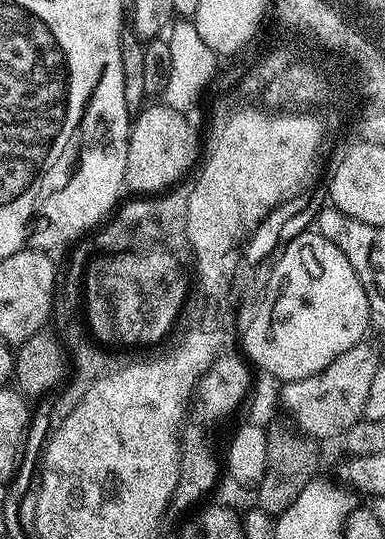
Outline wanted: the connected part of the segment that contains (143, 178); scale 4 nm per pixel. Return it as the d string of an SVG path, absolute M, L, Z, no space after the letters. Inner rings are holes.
M164 104L149 106L132 119L126 142L125 185L129 190L138 190L141 196L156 195L181 182L198 165L199 135L188 120L184 113Z

